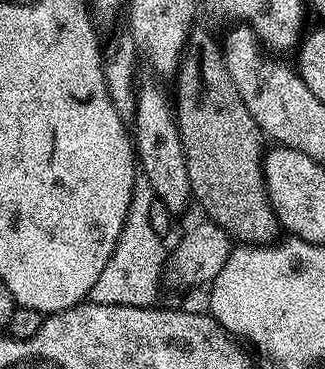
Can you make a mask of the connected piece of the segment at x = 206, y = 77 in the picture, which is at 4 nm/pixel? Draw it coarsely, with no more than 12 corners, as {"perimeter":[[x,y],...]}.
{"perimeter":[[191,29],[176,118],[193,200],[235,242],[280,226],[219,38]]}

